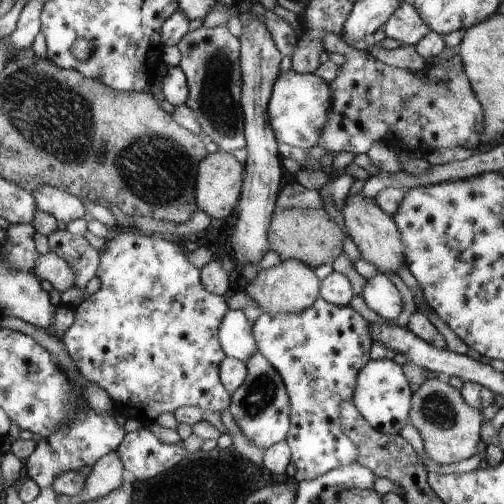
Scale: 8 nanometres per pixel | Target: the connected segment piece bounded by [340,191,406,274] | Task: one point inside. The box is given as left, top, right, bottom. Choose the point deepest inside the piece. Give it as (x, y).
(375, 233)

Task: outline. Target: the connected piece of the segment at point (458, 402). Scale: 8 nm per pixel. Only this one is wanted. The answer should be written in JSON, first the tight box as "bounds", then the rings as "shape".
{"bounds":[410,379,484,464],"shape":[[[427,379],[413,397],[410,424],[416,428],[424,441],[425,456],[436,464],[454,464],[471,458],[480,444],[480,428],[484,422],[482,412],[468,404],[456,388],[440,379]]]}

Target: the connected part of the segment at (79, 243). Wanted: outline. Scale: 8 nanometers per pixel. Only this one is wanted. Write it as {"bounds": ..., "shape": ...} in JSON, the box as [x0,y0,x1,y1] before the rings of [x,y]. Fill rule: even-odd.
{"bounds":[47,230,100,290],"shape":[[[56,230],[47,237],[51,252],[61,257],[76,273],[78,290],[87,288],[88,282],[96,276],[99,268],[100,254],[87,242],[85,236],[75,236],[64,230]]]}

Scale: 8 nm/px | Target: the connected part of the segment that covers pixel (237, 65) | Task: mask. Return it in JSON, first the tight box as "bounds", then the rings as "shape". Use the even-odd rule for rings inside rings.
{"bounds":[177,25,246,152],"shape":[[[224,25],[216,28],[202,26],[190,30],[177,46],[182,53],[179,68],[184,72],[189,87],[186,105],[194,112],[208,141],[216,143],[223,152],[246,147],[244,110],[241,108],[244,83],[240,38],[233,36]]]}

